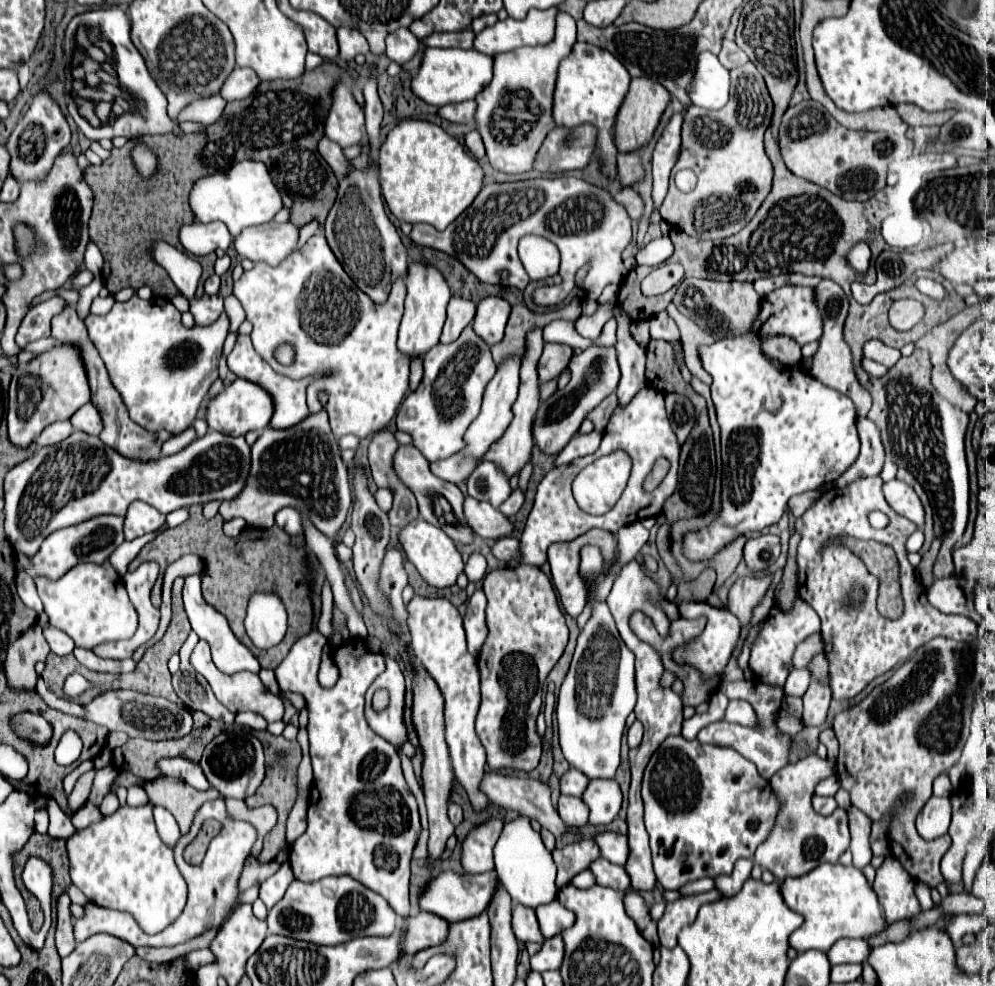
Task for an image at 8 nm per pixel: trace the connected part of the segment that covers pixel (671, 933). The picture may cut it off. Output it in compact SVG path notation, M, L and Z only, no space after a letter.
M711 890L707 894L695 894L695 896L683 896L677 902L669 902L665 916L657 922L659 924L659 938L661 938L661 946L665 948L675 948L677 946L677 934L683 926L689 926L695 922L697 910L701 904L705 902L713 902L719 900L723 894L719 894L719 890Z

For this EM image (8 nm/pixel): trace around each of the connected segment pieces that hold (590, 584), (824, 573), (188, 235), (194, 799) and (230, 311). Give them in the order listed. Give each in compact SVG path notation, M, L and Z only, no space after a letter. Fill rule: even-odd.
M585 544L579 552L581 556L581 578L587 582L587 602L591 604L591 618L587 620L585 628L581 630L577 638L577 648L571 660L571 668L559 688L557 696L557 730L559 730L559 744L563 750L563 756L571 764L571 768L581 770L587 778L613 778L615 770L619 766L619 750L621 750L621 738L625 730L625 720L633 712L633 706L637 702L635 692L635 654L623 644L619 630L615 626L615 620L611 616L611 610L607 602L595 600L595 590L599 584L599 578L603 576L605 558L597 546Z
M879 476L859 478L845 488L829 488L823 496L795 522L801 532L801 544L797 550L799 564L799 586L803 590L803 600L813 606L821 618L821 635L824 651L829 664L829 680L835 700L855 698L871 680L889 672L899 662L905 662L917 648L925 646L935 636L947 636L959 642L971 642L977 638L977 624L965 616L939 614L925 596L915 568L907 560L907 538L917 530L915 524L891 510L883 496L883 480ZM871 510L881 510L889 516L889 526L885 530L875 530L869 526L867 514ZM833 536L853 536L857 540L883 540L889 544L899 560L901 568L901 592L905 612L897 620L887 620L877 612L875 594L877 578L867 570L863 560L855 556L845 544L833 542ZM855 588L863 588L865 596L859 606L849 604L849 594Z
M223 222L211 224L191 224L183 226L179 232L183 248L193 256L205 256L215 250L227 250L233 244L233 236L229 234Z
M157 778L151 782L151 788L147 786L145 790L153 804L167 808L175 816L181 834L190 829L199 806L207 802L207 792L213 792L213 788L205 792L195 790L177 778Z
M233 294L225 298L225 312L227 312L229 320L231 320L231 332L235 332L243 324L243 320L246 319L246 313Z

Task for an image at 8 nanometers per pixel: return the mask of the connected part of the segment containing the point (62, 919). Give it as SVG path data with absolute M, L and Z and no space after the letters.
M61 894L57 902L57 934L55 934L55 942L57 942L57 950L61 958L69 956L77 946L75 934L73 934L73 916L69 906L71 906L69 896Z

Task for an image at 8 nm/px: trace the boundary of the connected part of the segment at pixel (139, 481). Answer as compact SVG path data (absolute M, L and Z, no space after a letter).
M75 430L75 432L73 432L69 438L65 438L63 442L59 442L59 444L55 444L55 446L43 446L43 448L39 448L31 458L23 460L19 466L15 466L15 468L11 468L11 470L7 472L7 478L5 478L5 534L7 534L9 542L13 544L13 548L15 548L17 552L25 552L27 556L33 556L33 554L37 554L41 542L43 542L51 532L55 532L55 530L59 530L59 528L65 528L65 526L79 524L79 522L83 522L83 520L87 520L87 518L93 518L93 516L99 516L99 514L117 514L117 516L125 516L125 514L127 514L127 508L129 508L129 504L131 504L133 500L143 500L143 502L151 504L153 508L157 508L159 512L173 512L173 510L177 510L177 508L185 508L185 506L189 508L189 506L193 506L193 504L205 504L205 502L209 502L209 500L233 500L233 498L237 498L237 496L243 492L243 488L245 488L245 484L247 484L249 470L251 470L251 446L245 442L243 436L233 438L233 436L225 436L225 434L221 434L221 432L213 432L213 430L211 430L211 432L207 432L205 436L193 440L193 442L191 442L187 448L183 448L181 452L177 452L177 454L173 454L173 456L165 456L165 458L161 458L161 460L157 460L157 462L147 462L147 464L143 464L143 462L135 462L135 460L123 458L123 456L121 456L119 452L115 452L113 448L105 446L105 444L101 442L99 436L91 436L91 434L87 434L87 432Z

